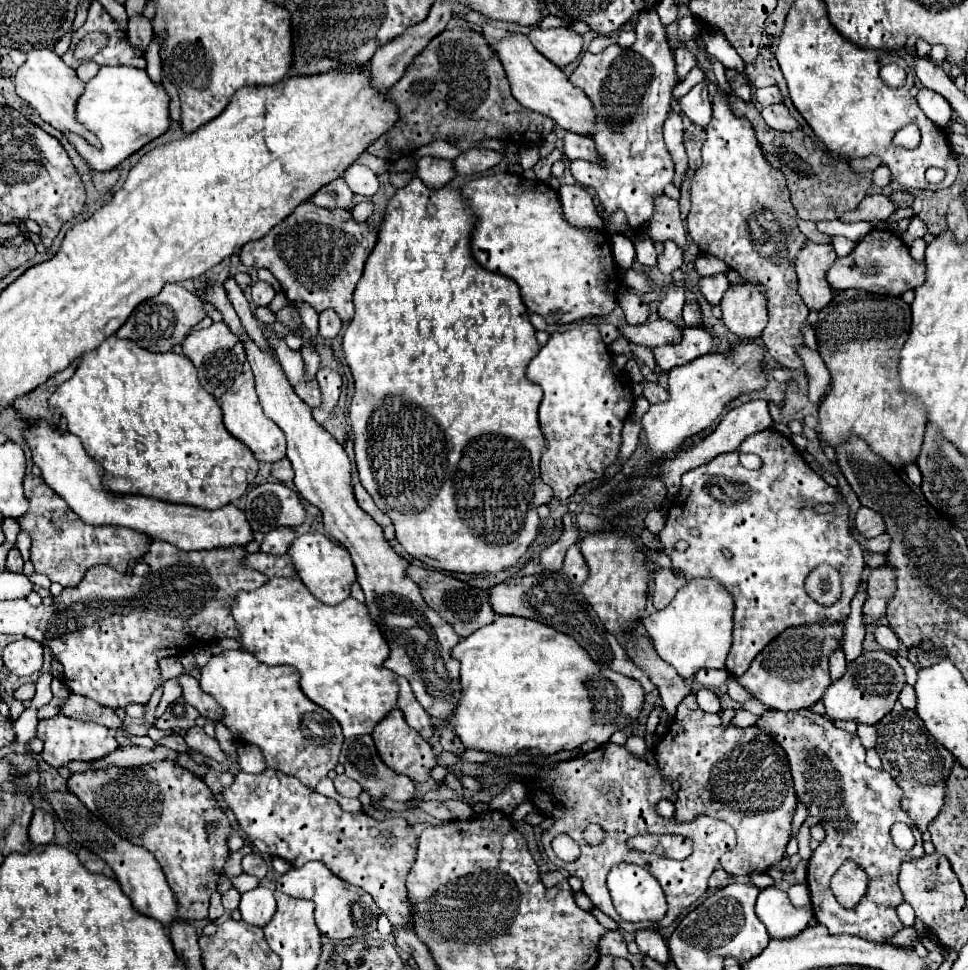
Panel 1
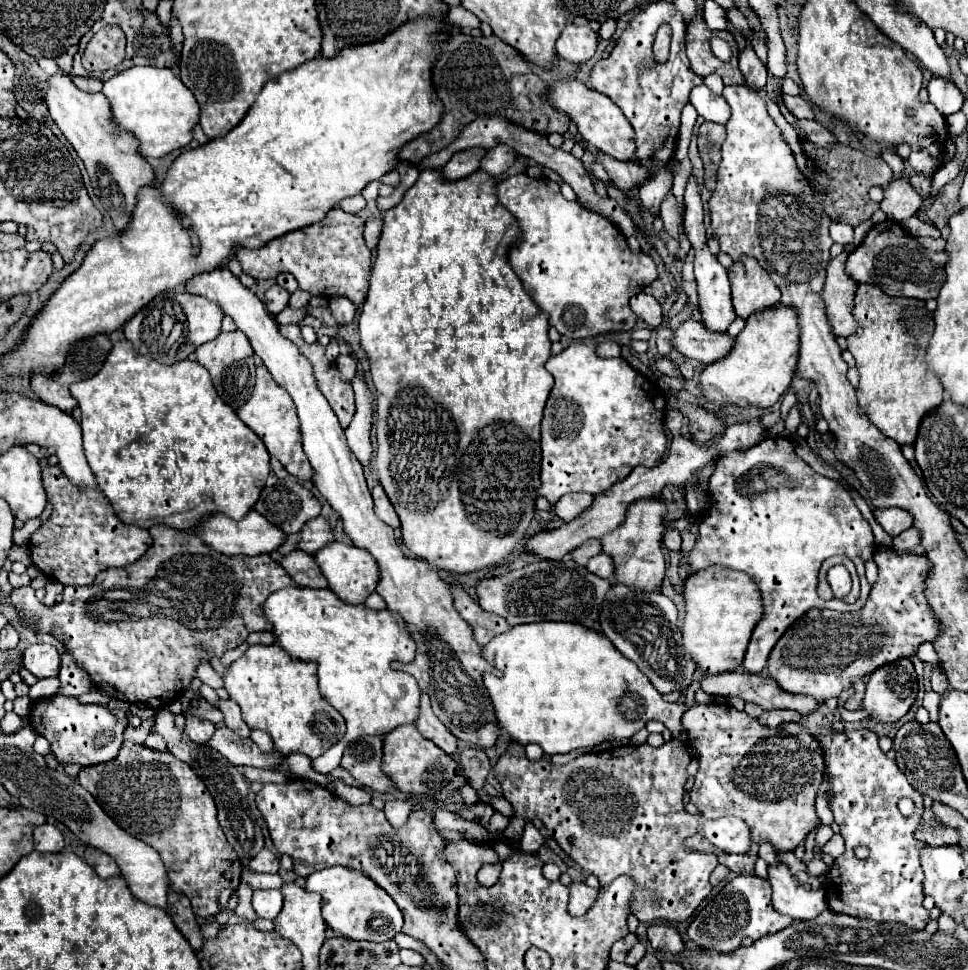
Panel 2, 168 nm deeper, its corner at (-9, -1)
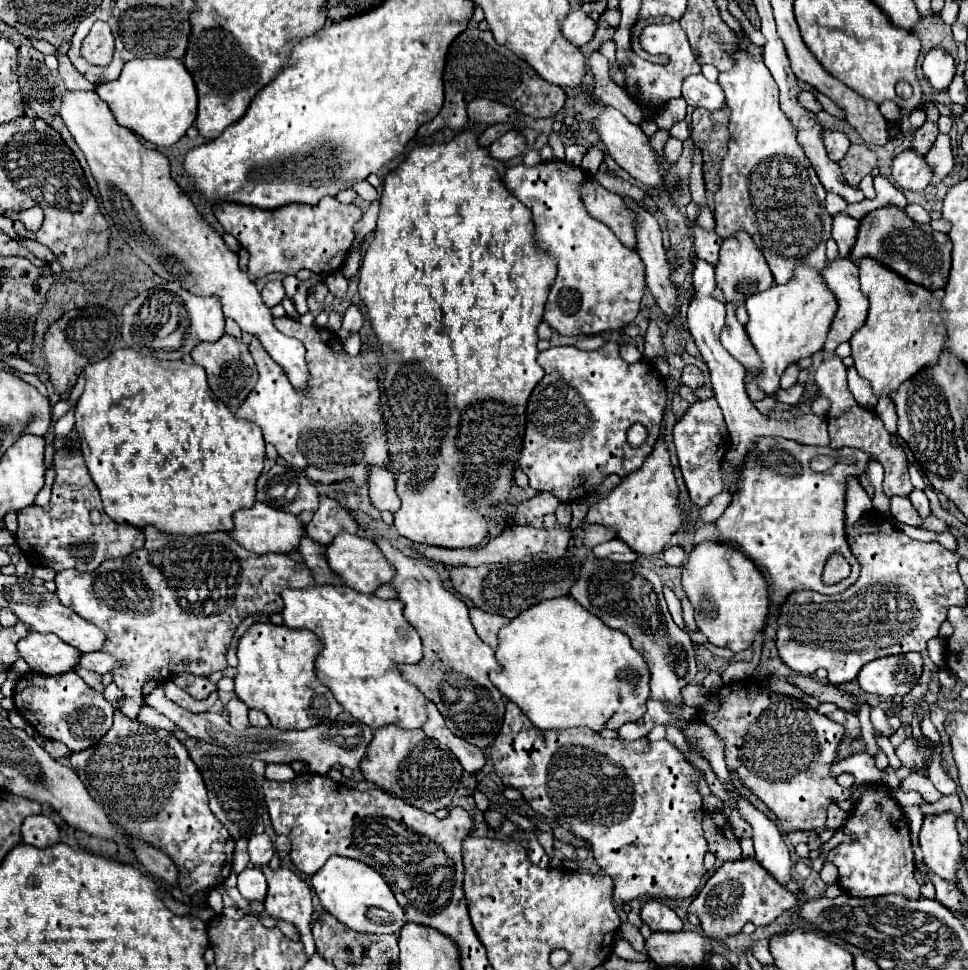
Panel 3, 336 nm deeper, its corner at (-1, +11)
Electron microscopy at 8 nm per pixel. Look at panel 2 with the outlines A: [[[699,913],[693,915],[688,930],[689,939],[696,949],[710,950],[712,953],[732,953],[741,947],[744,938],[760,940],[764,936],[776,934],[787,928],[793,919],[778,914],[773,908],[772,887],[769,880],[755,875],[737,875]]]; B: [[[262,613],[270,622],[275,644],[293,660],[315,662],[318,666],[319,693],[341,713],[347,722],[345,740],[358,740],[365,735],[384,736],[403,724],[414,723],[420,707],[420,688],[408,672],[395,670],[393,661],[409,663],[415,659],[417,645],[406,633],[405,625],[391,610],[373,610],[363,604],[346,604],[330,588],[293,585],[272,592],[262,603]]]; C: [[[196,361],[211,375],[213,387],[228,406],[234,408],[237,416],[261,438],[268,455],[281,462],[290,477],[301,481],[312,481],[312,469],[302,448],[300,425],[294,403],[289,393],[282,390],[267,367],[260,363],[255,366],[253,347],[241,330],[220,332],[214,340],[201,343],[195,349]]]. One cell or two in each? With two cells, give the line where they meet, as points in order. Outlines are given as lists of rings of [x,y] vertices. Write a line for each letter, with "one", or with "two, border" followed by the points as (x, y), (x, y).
A: one
B: one
C: two, border (255, 366), (255, 379), (250, 394), (235, 410)

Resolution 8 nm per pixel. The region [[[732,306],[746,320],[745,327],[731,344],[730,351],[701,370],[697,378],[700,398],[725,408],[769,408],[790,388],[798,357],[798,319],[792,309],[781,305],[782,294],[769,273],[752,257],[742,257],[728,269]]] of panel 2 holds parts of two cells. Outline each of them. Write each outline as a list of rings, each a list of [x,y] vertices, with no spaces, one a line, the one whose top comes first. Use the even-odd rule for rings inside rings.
[[[742,257],[740,261],[734,262],[728,269],[728,273],[731,282],[732,306],[735,314],[742,320],[747,321],[747,318],[755,316],[756,313],[767,312],[768,309],[773,309],[773,306],[781,303],[781,291],[755,258]]]
[[[779,303],[767,312],[747,318],[730,351],[701,370],[697,378],[700,398],[719,408],[754,406],[768,409],[790,388],[796,373],[797,357],[798,319],[792,309]]]

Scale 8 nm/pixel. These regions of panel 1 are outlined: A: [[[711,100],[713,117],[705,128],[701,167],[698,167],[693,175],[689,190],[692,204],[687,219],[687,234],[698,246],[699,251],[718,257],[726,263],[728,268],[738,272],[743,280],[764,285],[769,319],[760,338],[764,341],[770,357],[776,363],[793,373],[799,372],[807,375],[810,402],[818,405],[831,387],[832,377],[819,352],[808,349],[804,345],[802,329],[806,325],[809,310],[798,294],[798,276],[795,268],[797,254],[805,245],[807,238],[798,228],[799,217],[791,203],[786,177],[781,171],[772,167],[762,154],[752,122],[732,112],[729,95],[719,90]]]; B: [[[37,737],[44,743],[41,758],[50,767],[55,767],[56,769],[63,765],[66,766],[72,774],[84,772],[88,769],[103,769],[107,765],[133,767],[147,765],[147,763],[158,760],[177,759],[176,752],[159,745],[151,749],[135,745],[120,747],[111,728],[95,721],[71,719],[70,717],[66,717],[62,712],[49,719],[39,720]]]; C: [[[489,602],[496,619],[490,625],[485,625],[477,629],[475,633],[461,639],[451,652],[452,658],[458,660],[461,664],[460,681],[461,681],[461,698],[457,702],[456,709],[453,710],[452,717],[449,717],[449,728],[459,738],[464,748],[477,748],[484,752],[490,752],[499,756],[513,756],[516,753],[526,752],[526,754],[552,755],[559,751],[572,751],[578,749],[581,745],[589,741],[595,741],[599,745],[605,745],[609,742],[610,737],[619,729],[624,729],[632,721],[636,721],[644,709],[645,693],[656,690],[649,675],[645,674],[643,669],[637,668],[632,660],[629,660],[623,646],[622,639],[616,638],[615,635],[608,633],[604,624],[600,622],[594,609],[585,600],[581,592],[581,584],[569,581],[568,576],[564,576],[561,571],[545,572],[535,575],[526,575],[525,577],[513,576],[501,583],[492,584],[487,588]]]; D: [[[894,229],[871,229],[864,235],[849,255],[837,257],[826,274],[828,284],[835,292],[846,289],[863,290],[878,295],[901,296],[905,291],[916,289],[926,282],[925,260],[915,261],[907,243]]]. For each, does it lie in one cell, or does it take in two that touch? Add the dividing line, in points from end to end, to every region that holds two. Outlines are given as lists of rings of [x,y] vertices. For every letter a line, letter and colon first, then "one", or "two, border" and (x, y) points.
A: two, border (805, 347), (798, 353), (807, 374)
B: two, border (119, 746), (114, 751), (97, 759), (90, 761), (74, 760), (64, 765)
C: two, border (497, 616), (510, 614), (532, 618), (564, 632), (597, 662), (635, 678), (645, 692)
D: one

